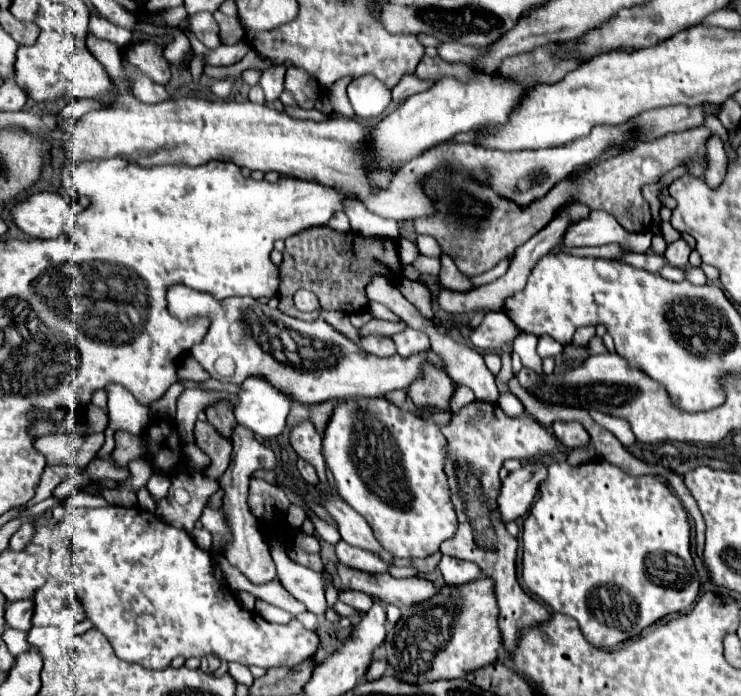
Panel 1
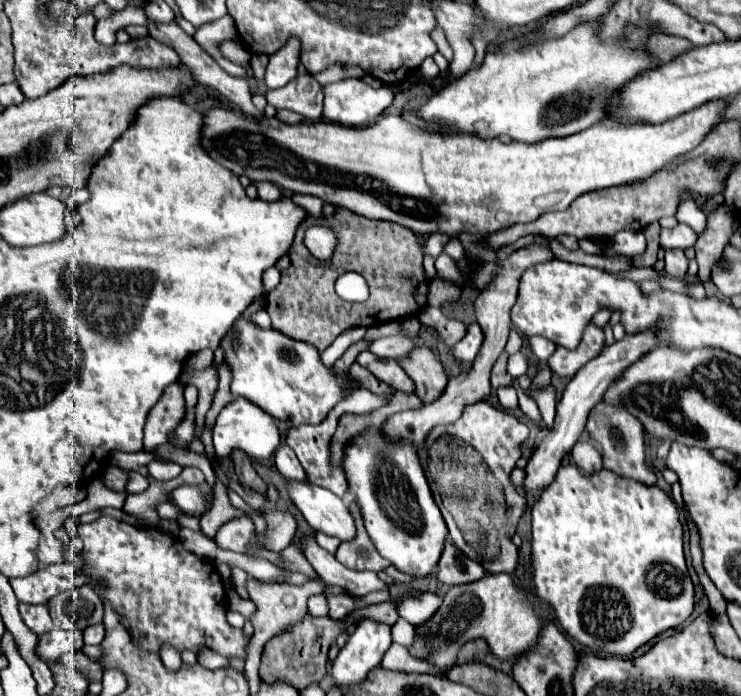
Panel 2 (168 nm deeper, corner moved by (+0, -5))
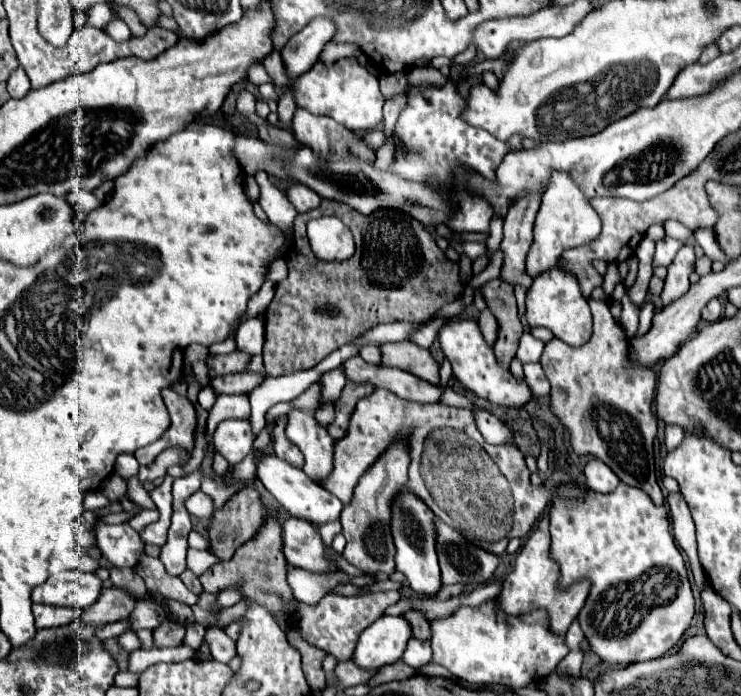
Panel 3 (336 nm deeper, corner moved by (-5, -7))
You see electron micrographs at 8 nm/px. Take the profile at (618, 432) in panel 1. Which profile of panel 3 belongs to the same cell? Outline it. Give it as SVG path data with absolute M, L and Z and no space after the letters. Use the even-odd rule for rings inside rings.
M587 299L593 313L593 335L587 343L579 347L571 347L561 339L551 339L541 355L543 371L553 389L561 389L563 395L551 395L551 413L559 419L559 423L569 431L571 447L577 455L591 455L595 459L605 461L607 467L613 467L617 477L633 487L643 489L655 505L663 505L663 493L657 485L655 469L653 469L653 439L657 435L657 417L651 409L655 395L655 371L633 365L629 361L629 337L623 327L613 319L607 301Z

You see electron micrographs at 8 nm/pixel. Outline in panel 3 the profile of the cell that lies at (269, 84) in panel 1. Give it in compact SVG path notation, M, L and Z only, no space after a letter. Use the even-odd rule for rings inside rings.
M317 17L287 41L287 45L281 49L281 57L285 61L289 79L295 79L311 69L311 65L319 59L323 47L335 35L335 29L337 25L331 19Z

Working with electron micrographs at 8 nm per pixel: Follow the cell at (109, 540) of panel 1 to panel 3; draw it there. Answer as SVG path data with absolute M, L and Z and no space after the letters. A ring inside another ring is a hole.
M99 517L93 523L93 533L101 553L109 559L111 565L129 567L129 569L137 565L137 557L143 551L143 541L129 523L111 525L103 523Z

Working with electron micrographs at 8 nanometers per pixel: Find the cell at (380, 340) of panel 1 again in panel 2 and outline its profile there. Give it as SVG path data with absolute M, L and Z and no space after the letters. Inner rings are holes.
M362 351L356 361L362 367L366 367L372 375L376 375L380 381L392 385L394 389L406 391L406 393L414 391L412 379L406 375L406 371L400 367L400 363L396 359L384 359L384 361L380 361L380 357L372 357L372 353Z

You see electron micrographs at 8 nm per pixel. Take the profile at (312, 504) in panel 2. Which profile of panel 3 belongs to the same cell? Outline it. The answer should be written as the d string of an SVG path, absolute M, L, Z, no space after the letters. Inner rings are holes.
M261 455L259 463L257 463L257 479L279 501L279 505L285 511L289 511L293 517L323 525L323 523L339 519L339 515L341 515L343 505L341 505L341 501L335 495L325 491L321 485L313 483L301 469L297 469L291 463L279 459L277 455Z

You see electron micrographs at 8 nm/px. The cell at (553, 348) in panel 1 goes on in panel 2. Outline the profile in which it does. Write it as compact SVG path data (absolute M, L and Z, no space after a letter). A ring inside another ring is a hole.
M530 337L530 347L540 361L548 361L548 357L556 351L556 345L546 337Z

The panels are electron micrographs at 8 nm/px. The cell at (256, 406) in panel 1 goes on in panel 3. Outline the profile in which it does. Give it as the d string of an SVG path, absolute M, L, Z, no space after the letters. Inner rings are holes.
M229 419L219 423L219 427L213 433L213 445L215 451L221 453L229 465L237 465L245 459L245 455L253 447L253 433L251 423L241 419Z

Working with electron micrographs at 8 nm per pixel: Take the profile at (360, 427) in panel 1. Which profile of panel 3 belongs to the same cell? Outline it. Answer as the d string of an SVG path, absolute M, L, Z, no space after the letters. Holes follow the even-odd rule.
M407 489L401 491L401 495L393 503L393 539L397 547L395 563L397 571L401 571L409 583L409 587L417 595L435 597L441 589L441 577L439 577L439 563L435 553L435 527L433 527L433 511L413 493Z

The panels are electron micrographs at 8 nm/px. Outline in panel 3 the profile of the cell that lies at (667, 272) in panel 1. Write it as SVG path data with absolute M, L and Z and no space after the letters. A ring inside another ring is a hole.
M647 301L647 303L641 307L639 329L637 329L635 337L641 337L641 335L645 335L645 333L649 331L649 327L651 327L651 319L653 319L653 303L649 303L649 301Z

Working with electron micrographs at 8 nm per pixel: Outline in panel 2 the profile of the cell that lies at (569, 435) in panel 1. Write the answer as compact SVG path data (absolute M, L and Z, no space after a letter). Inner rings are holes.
M578 441L572 451L570 451L572 459L576 461L576 465L584 471L584 473L596 473L602 469L602 457L598 453L598 449L590 443L582 443Z

